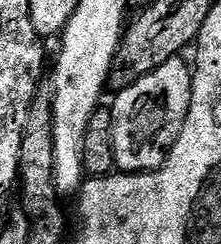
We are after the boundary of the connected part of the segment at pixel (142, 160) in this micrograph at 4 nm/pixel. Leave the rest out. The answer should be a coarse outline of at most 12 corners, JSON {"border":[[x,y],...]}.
{"border":[[183,57],[119,91],[116,166],[159,170],[192,99]]}

